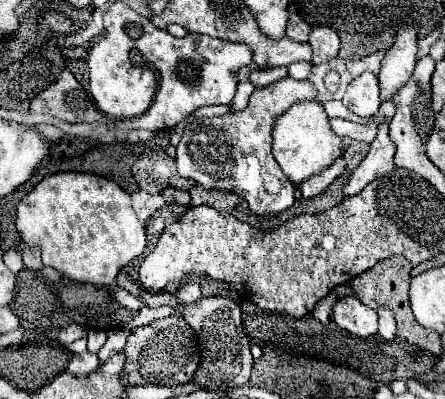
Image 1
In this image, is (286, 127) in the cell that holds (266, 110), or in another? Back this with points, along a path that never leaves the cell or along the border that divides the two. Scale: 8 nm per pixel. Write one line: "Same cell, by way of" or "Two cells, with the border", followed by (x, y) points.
Two cells, with the border (279, 166), (272, 154), (273, 129), (276, 122), (295, 103), (316, 101)

